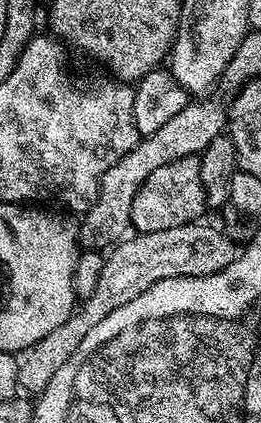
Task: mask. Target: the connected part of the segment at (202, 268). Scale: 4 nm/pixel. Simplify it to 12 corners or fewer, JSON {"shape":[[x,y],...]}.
{"shape":[[203,223],[140,232],[108,251],[91,297],[22,353],[43,392],[81,338],[165,278],[217,274],[236,241]]}

